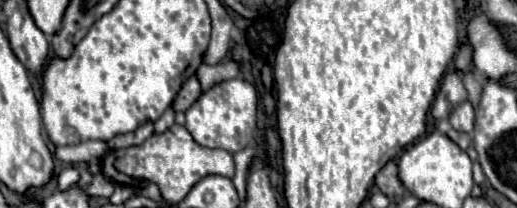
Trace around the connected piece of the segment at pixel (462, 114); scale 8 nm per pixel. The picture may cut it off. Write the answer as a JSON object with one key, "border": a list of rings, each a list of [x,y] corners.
{"border":[[[471,102],[459,104],[459,106],[453,110],[451,118],[449,118],[451,126],[453,126],[457,132],[467,132],[467,134],[473,132],[473,120],[475,120],[475,112],[473,112]]]}

